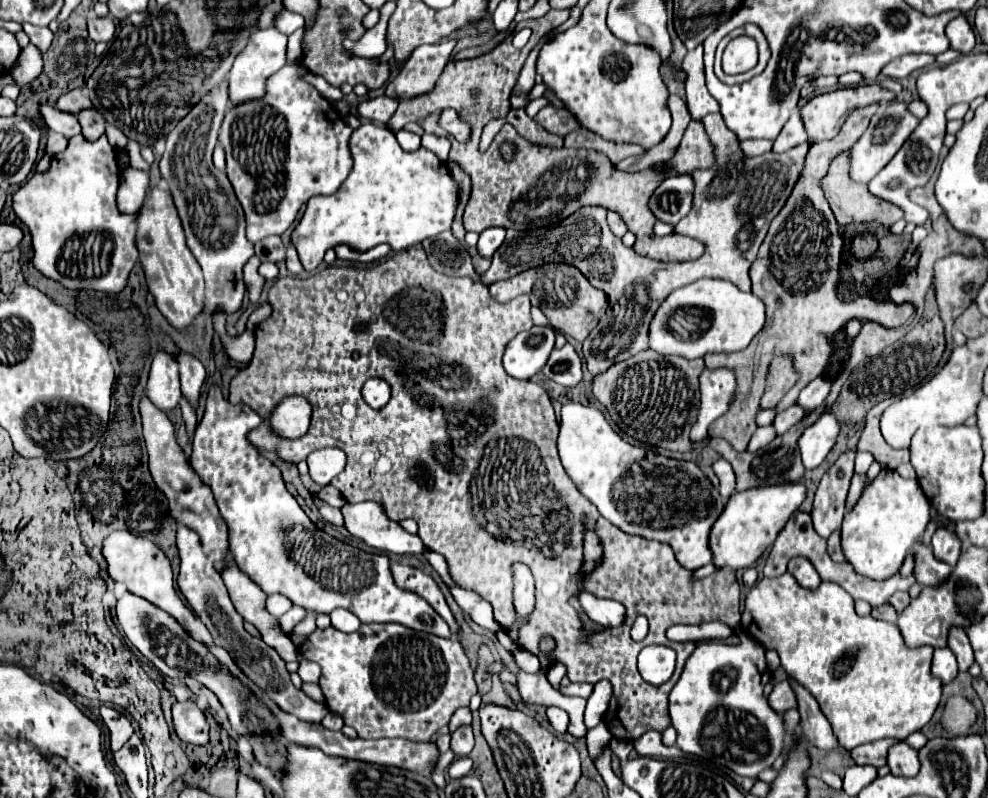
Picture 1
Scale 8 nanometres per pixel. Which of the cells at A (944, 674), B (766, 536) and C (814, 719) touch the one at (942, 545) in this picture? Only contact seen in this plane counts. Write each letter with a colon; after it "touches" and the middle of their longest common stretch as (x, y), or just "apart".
A: apart
B: apart
C: apart

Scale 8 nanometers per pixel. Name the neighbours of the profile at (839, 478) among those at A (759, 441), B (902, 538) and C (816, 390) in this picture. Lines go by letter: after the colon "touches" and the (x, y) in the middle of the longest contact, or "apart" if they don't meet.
A: apart
B: touches (842, 520)
C: apart

